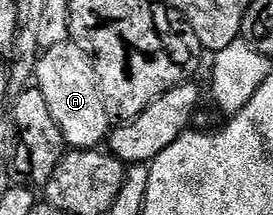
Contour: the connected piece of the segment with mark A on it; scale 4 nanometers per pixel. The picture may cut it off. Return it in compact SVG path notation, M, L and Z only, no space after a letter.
M72 40L55 44L37 60L36 89L43 92L47 108L65 137L66 147L74 150L91 150L100 147L111 133L111 119L101 95L101 84L93 62Z

